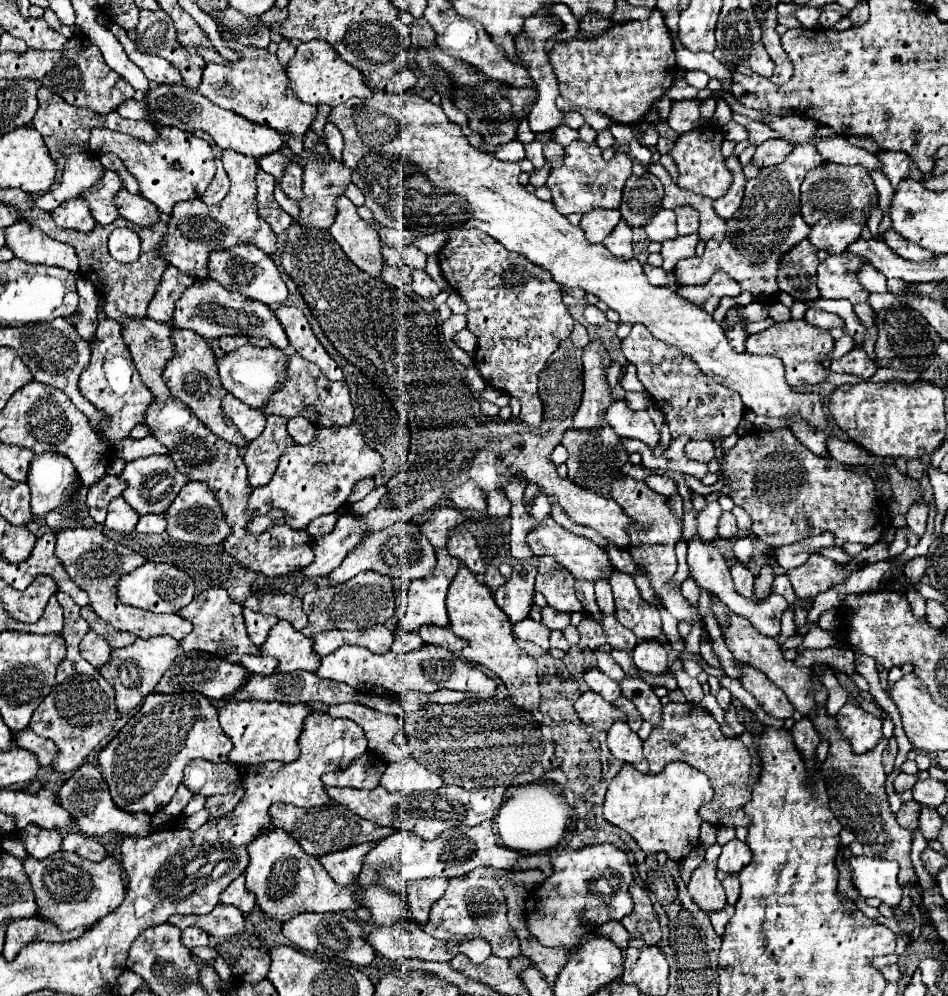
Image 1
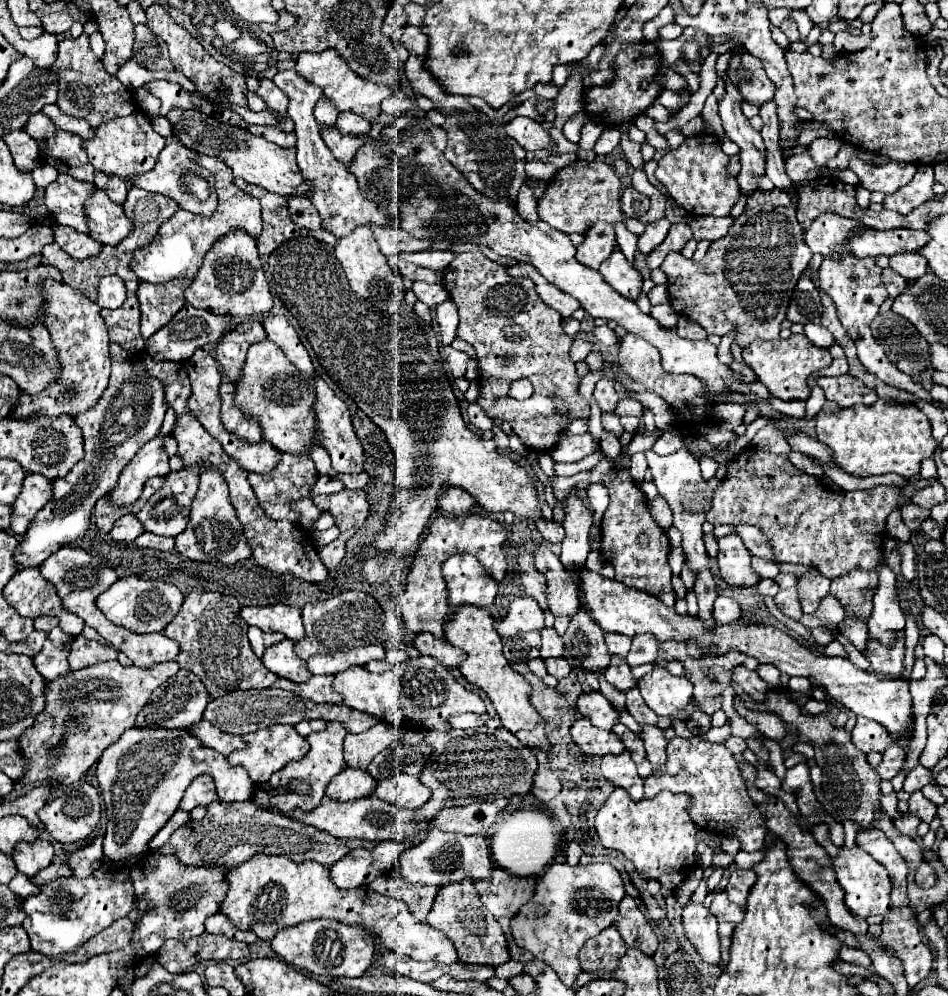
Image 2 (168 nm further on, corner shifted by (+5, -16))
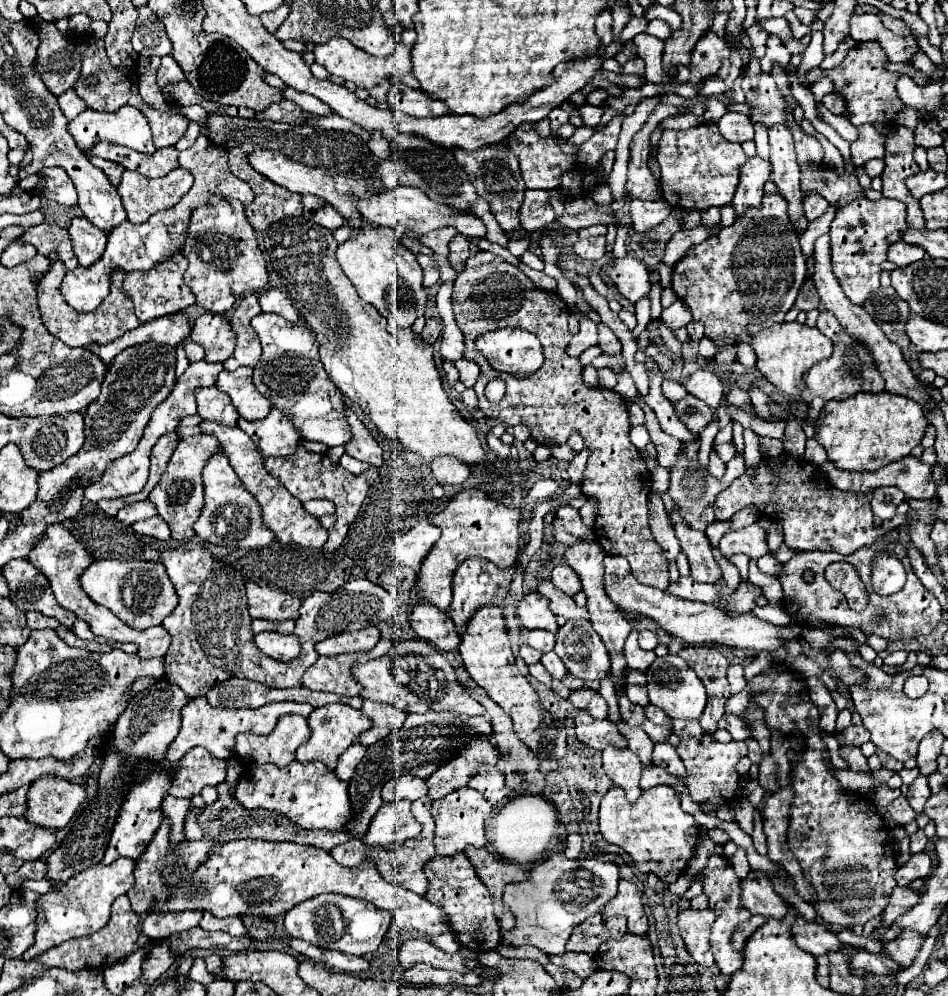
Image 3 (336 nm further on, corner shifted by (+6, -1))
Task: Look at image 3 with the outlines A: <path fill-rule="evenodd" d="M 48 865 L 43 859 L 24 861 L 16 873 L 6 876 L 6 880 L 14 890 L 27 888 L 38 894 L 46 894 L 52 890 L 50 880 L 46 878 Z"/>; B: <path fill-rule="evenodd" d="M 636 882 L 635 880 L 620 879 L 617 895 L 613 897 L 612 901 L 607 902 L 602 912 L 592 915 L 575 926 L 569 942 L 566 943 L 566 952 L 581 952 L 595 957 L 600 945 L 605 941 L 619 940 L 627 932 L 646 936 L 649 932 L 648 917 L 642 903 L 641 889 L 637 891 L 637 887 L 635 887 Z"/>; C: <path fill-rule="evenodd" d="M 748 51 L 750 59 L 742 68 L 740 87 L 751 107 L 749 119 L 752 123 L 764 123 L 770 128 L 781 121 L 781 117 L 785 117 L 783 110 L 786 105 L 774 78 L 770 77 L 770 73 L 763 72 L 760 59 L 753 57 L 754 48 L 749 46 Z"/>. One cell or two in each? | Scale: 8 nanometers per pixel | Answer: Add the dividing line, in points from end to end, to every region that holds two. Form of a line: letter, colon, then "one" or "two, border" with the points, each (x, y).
A: two, border (45, 878), (27, 878), (20, 887)
B: two, border (602, 912), (623, 916), (626, 920), (626, 929), (628, 931)
C: one

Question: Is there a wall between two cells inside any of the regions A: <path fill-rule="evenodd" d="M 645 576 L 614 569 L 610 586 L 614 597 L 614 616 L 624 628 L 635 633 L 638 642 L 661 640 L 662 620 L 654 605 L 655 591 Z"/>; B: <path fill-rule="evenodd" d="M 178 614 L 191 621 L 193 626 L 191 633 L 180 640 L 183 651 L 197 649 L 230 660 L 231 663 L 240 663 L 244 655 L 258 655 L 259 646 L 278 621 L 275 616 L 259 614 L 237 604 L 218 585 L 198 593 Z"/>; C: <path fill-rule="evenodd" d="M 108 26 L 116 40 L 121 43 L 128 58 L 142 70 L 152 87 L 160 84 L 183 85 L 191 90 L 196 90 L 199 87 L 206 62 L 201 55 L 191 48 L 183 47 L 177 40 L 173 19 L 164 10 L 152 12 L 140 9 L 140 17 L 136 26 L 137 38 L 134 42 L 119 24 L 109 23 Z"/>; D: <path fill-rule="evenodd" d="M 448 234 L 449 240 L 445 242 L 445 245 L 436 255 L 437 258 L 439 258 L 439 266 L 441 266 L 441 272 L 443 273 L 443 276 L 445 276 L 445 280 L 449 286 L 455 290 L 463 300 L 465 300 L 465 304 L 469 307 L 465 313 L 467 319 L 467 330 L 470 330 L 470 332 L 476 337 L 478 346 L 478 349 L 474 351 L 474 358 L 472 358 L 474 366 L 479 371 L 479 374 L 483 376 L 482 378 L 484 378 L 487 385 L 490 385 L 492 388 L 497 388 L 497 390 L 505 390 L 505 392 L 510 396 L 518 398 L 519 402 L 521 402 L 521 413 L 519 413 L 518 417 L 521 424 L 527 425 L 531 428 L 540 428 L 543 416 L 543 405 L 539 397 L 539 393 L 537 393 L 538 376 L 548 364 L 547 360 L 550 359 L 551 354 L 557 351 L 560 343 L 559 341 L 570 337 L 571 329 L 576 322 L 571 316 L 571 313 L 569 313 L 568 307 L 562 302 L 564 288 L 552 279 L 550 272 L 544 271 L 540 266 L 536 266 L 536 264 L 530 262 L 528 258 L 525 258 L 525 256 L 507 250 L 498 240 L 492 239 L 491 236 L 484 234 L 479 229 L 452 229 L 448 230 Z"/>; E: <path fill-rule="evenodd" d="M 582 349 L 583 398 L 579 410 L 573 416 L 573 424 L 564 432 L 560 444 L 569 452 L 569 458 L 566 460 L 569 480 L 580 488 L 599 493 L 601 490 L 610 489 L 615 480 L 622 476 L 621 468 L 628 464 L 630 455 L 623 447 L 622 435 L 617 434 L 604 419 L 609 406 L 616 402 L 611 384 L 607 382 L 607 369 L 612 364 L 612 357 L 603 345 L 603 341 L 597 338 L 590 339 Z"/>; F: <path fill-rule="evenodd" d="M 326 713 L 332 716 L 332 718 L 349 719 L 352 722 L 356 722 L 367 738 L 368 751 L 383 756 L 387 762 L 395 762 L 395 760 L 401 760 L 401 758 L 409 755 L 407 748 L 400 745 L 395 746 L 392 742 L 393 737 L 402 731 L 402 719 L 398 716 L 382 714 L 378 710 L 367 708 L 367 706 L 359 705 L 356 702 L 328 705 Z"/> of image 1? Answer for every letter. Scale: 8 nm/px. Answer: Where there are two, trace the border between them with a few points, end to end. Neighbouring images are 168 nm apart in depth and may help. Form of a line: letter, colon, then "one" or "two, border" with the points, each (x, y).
A: two, border (632, 574), (640, 595), (653, 604)
B: two, border (244, 608), (241, 614), (246, 634), (258, 647)
C: two, border (134, 42), (141, 51), (165, 59), (181, 76), (182, 84)
D: one
E: one
F: one

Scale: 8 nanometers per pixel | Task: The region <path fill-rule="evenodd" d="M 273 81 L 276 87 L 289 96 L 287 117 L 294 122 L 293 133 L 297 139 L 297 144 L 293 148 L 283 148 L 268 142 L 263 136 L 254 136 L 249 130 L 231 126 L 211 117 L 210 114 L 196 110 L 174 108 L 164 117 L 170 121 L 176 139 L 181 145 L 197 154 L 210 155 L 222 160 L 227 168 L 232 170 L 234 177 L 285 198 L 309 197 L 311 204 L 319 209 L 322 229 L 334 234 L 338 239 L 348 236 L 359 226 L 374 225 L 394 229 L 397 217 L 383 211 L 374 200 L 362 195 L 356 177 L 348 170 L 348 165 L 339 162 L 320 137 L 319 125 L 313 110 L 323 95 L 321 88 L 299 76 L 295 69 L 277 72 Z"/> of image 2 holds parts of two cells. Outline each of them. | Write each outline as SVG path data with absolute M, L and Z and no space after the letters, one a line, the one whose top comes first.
M285 69L279 71L274 76L274 84L286 92L289 96L289 106L287 117L294 122L294 134L296 134L297 144L297 162L302 171L303 179L311 184L311 194L309 199L316 209L319 209L320 218L322 218L322 229L327 230L340 239L348 236L359 226L374 225L385 229L394 229L397 225L397 217L390 215L383 209L380 209L374 200L370 200L362 195L358 189L356 177L347 164L342 164L332 155L332 152L326 146L326 143L320 137L319 125L314 117L313 110L317 107L320 96L323 91L319 86L315 86L302 76L296 73L295 69Z
M174 108L164 117L170 121L171 128L181 145L197 154L210 155L218 158L232 170L234 177L264 188L267 192L290 198L292 196L309 197L311 184L303 179L302 171L297 162L296 147L283 148L273 142L268 142L263 136L254 136L249 130L231 126L210 114L196 110Z

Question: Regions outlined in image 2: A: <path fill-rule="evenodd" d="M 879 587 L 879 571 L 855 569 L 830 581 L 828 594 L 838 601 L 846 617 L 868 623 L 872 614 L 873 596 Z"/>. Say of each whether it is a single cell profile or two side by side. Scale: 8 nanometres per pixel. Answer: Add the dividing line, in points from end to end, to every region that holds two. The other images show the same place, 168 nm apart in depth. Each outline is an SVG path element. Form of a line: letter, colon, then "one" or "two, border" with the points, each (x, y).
A: one

